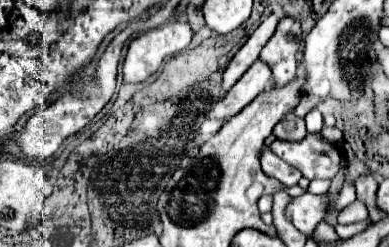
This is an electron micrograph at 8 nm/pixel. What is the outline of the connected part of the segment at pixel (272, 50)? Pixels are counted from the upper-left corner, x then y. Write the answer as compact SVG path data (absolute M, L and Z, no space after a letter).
M291 17L281 19L275 35L267 41L259 55L259 59L267 63L273 71L273 87L285 87L289 81L295 79L295 53L299 49L299 41L301 25Z

